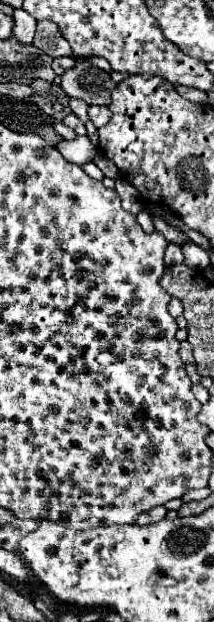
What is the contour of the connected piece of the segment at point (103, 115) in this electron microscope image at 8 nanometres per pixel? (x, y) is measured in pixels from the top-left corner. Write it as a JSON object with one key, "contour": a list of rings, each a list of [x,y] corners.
{"contour":[[[106,105],[104,107],[90,107],[88,115],[90,115],[90,121],[96,127],[104,127],[110,121],[110,117],[112,117],[112,113],[110,113],[110,109]]]}

